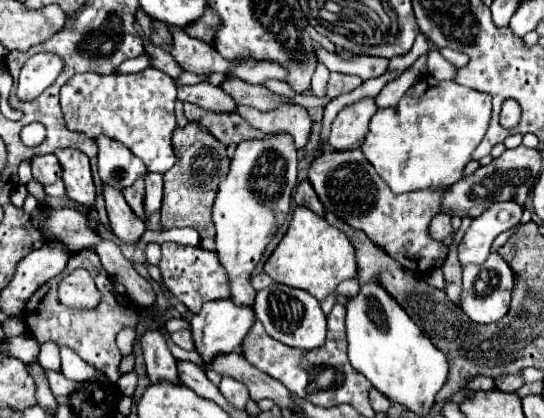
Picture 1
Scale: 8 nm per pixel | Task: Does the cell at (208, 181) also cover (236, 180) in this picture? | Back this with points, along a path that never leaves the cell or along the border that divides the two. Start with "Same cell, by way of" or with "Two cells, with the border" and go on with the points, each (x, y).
Two cells, with the border (214, 238), (215, 226), (212, 220), (214, 200), (222, 180), (228, 175), (231, 160)

